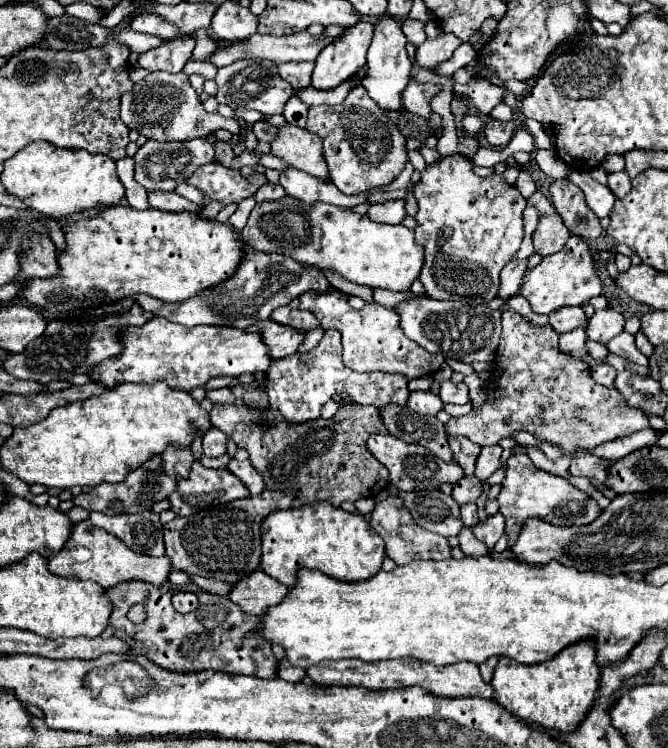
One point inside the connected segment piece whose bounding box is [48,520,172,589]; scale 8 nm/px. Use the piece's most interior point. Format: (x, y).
(90, 554)

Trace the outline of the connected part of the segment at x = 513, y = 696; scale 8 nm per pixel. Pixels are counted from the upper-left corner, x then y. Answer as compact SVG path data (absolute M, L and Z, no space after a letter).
M580 640L542 664L518 664L512 658L502 656L490 684L494 686L494 700L522 722L546 730L572 732L584 720L596 698L598 678L600 668L596 664L596 644L592 640Z

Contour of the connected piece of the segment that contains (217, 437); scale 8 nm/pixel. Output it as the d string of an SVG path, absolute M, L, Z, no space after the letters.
M210 428L204 434L202 448L204 448L204 454L210 456L210 458L222 456L226 452L226 434L222 430L218 430L218 428Z

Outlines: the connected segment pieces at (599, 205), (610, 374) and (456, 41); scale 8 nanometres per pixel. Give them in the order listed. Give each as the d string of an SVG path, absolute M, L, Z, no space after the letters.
M576 170L576 172L570 174L570 182L574 182L576 186L582 188L582 192L584 192L584 196L586 196L588 208L590 208L598 218L604 218L604 216L610 214L616 198L614 198L614 194L610 192L608 186L592 180L588 172L580 172L580 170Z
M600 364L600 366L592 368L594 382L598 382L602 386L610 386L614 382L614 376L616 376L616 368L612 368L610 364Z
M442 32L438 38L434 40L426 40L422 46L418 46L416 50L416 62L432 72L436 72L436 64L444 62L452 56L452 52L462 44L462 40L454 34Z

